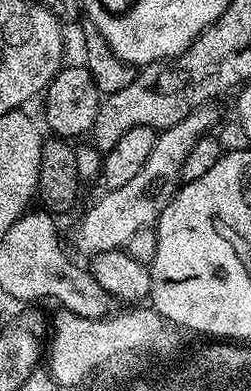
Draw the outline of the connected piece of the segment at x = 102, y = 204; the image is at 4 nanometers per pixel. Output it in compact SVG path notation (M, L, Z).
M202 106L187 114L183 122L175 122L175 126L160 129L155 146L147 162L143 162L139 174L135 174L127 186L102 191L102 196L82 214L73 232L74 246L86 258L92 258L107 250L124 249L138 230L154 227L183 183L181 167L183 162L187 162L187 154L191 154L191 146L195 146L199 138L212 133L218 124L219 119L213 106Z

